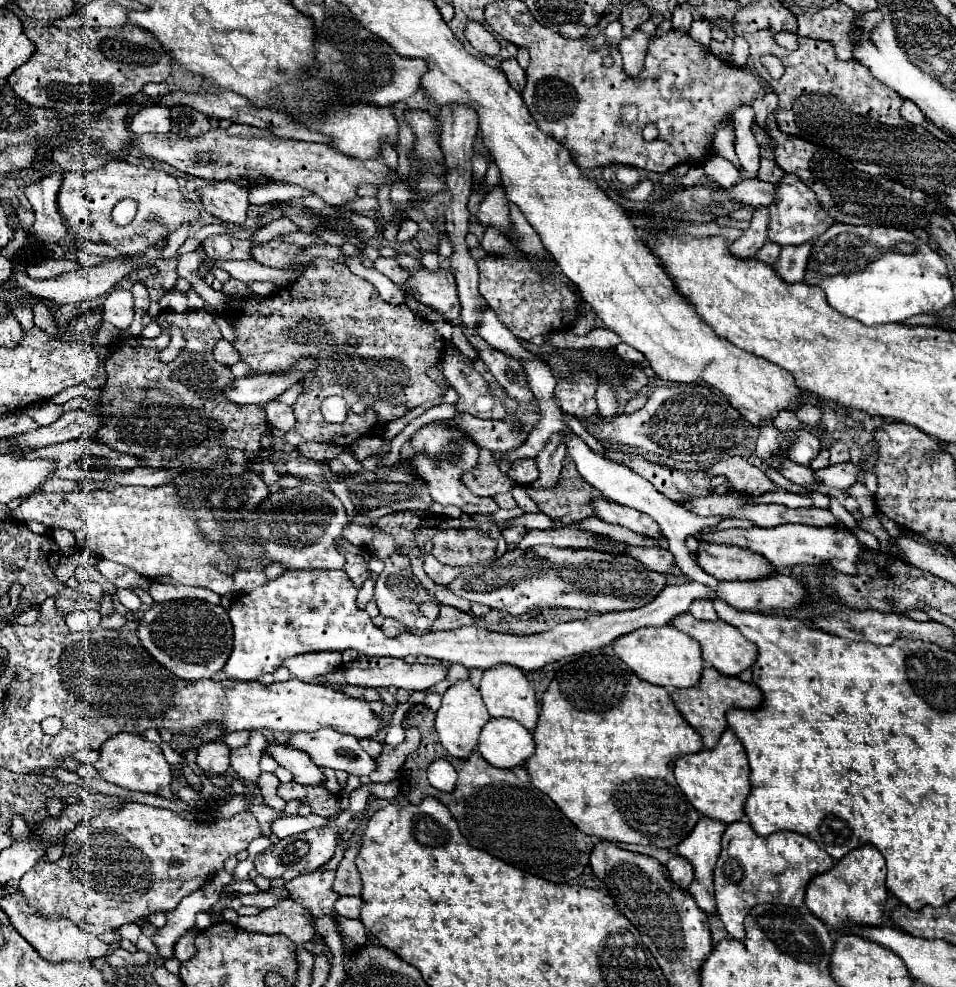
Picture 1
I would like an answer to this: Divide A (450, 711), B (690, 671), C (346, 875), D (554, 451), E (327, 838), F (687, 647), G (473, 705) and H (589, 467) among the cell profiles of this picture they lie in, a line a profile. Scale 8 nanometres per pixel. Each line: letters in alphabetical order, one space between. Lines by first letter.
A G
B F
C
D
E
H

